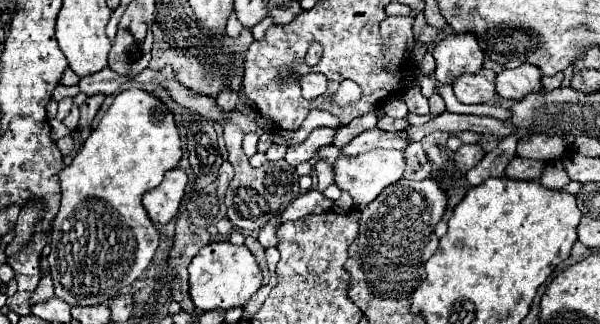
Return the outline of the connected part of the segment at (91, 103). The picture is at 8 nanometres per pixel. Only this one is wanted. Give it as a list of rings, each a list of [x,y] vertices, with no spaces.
[[[94,95],[94,97],[88,97],[82,105],[80,105],[80,125],[78,125],[78,131],[86,125],[92,123],[92,119],[96,117],[100,105],[104,101],[104,95]]]

